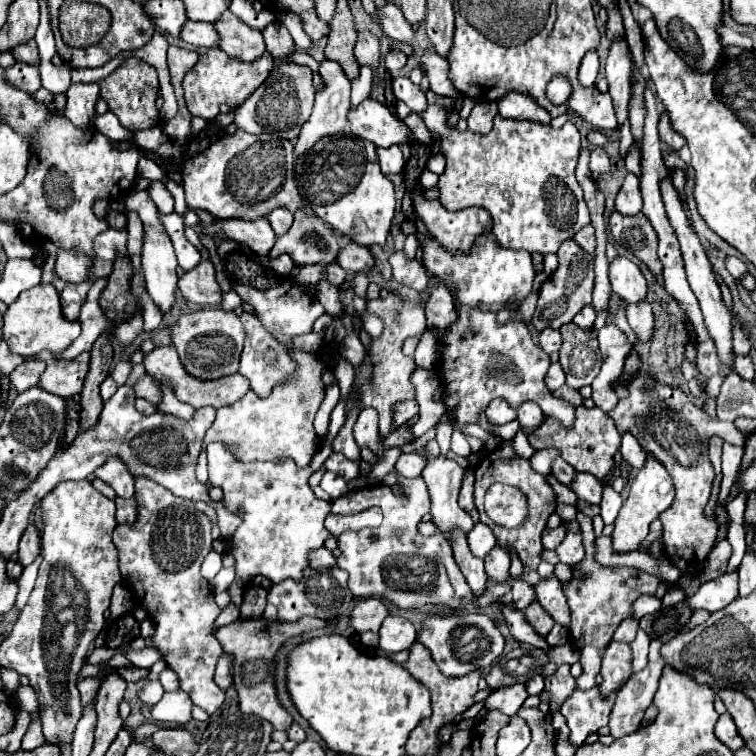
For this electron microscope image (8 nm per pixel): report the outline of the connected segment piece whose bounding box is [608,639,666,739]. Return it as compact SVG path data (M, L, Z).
M652 639L650 643L650 655L648 655L648 667L640 673L634 673L626 685L620 689L614 709L610 713L610 735L622 737L638 729L642 723L644 711L654 699L654 693L658 689L658 679L662 673L662 667L666 665L660 657L660 641Z

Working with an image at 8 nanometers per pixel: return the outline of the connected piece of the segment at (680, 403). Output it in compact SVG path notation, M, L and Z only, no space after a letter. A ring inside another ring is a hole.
M646 373L634 375L628 383L628 391L630 397L618 401L618 405L610 411L610 417L620 433L630 431L640 441L642 449L652 453L670 473L676 487L676 499L660 517L664 525L662 543L666 555L674 561L674 567L680 573L698 573L704 569L706 557L716 545L718 533L716 521L704 515L714 481L714 469L708 459L708 439L716 433L724 433L722 429L736 433L736 427L734 423L710 419L700 407L690 403L690 397L682 389L660 385Z

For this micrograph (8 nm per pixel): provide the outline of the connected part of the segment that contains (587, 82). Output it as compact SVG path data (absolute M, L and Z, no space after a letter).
M595 49L588 51L586 57L582 59L582 65L580 65L580 73L578 73L578 79L584 87L592 87L594 81L596 81L598 75L598 54Z

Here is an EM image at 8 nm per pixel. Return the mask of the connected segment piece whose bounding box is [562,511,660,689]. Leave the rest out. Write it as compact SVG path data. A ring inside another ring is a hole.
M578 511L576 520L580 523L586 557L578 565L574 565L572 579L568 583L562 583L562 587L572 611L572 641L580 651L582 675L576 679L576 685L580 689L590 689L596 685L596 675L600 673L600 651L612 641L618 623L630 617L632 601L640 595L654 595L660 581L650 573L642 573L642 569L598 565L598 561L594 561L596 535L592 531L592 519Z

